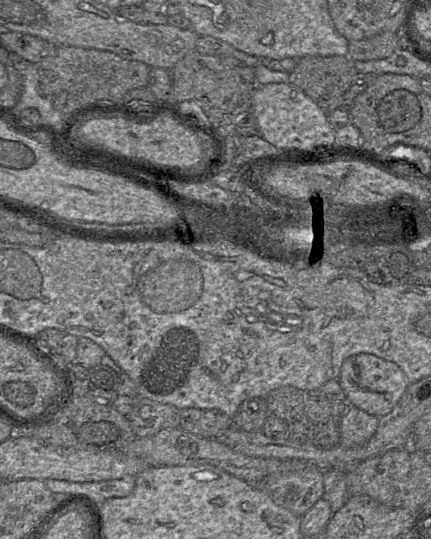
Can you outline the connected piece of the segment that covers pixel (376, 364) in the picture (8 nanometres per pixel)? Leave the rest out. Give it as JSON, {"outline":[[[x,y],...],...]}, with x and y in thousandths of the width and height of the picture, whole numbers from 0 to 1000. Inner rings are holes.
{"outline":[[[856,655],[805,664],[791,679],[784,707],[814,753],[877,776],[907,764],[949,714],[937,688],[919,673]]]}

